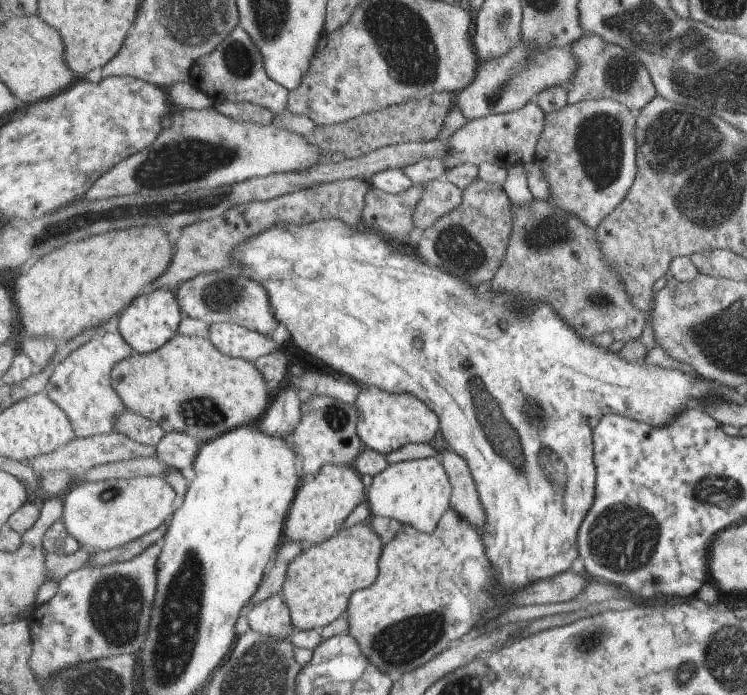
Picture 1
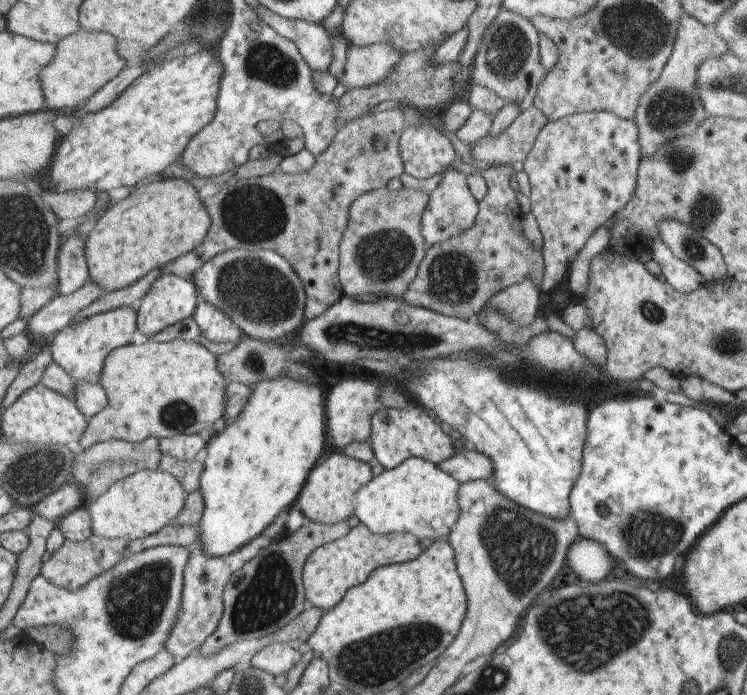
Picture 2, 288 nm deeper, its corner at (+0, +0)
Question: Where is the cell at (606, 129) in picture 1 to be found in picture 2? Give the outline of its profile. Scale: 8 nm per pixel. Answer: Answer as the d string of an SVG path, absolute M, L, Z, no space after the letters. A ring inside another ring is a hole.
M589 110L581 114L569 114L557 120L549 120L535 136L533 148L529 150L527 158L523 160L523 172L529 176L531 194L531 214L535 216L543 246L543 280L539 290L543 294L551 294L555 286L561 282L565 270L569 270L571 262L577 258L585 242L601 228L605 226L615 212L625 208L635 194L637 186L637 172L641 164L643 152L639 146L639 130L633 118L621 118L615 112L607 110Z

